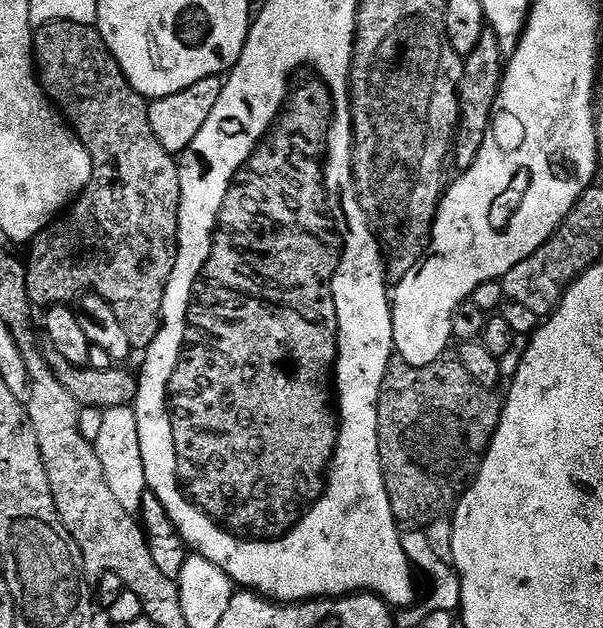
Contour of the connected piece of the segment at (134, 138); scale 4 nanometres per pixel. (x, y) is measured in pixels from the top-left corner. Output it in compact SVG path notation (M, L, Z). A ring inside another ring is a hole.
M52 21L40 26L36 30L33 39L33 55L35 58L35 68L37 80L41 83L41 88L45 90L46 97L53 102L59 110L62 118L67 122L70 129L76 133L83 147L91 155L93 170L89 186L85 192L73 202L68 210L66 221L62 219L54 220L45 232L28 246L29 261L24 262L25 267L25 286L30 302L34 306L48 307L50 305L64 305L73 303L86 293L98 293L102 299L111 305L111 311L115 311L119 323L123 323L123 331L127 331L127 339L134 350L144 351L149 348L149 344L159 335L161 330L161 312L163 311L163 299L165 298L165 288L169 282L169 276L173 270L173 258L177 255L177 224L179 223L179 207L181 206L181 184L179 183L179 165L175 160L174 154L168 153L155 139L155 131L151 131L151 119L149 118L149 101L142 97L140 93L129 86L129 81L123 75L119 63L111 55L107 43L101 38L101 33L93 25L83 23L71 23L70 21Z

